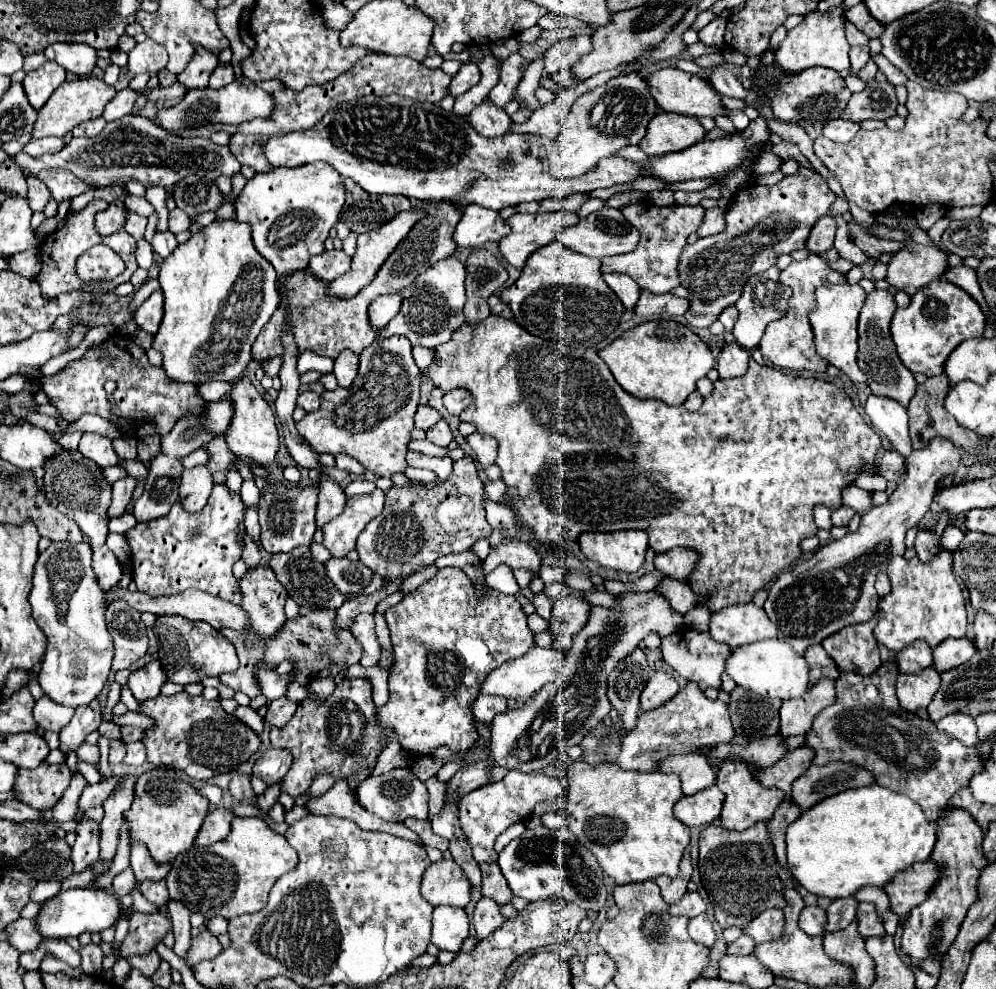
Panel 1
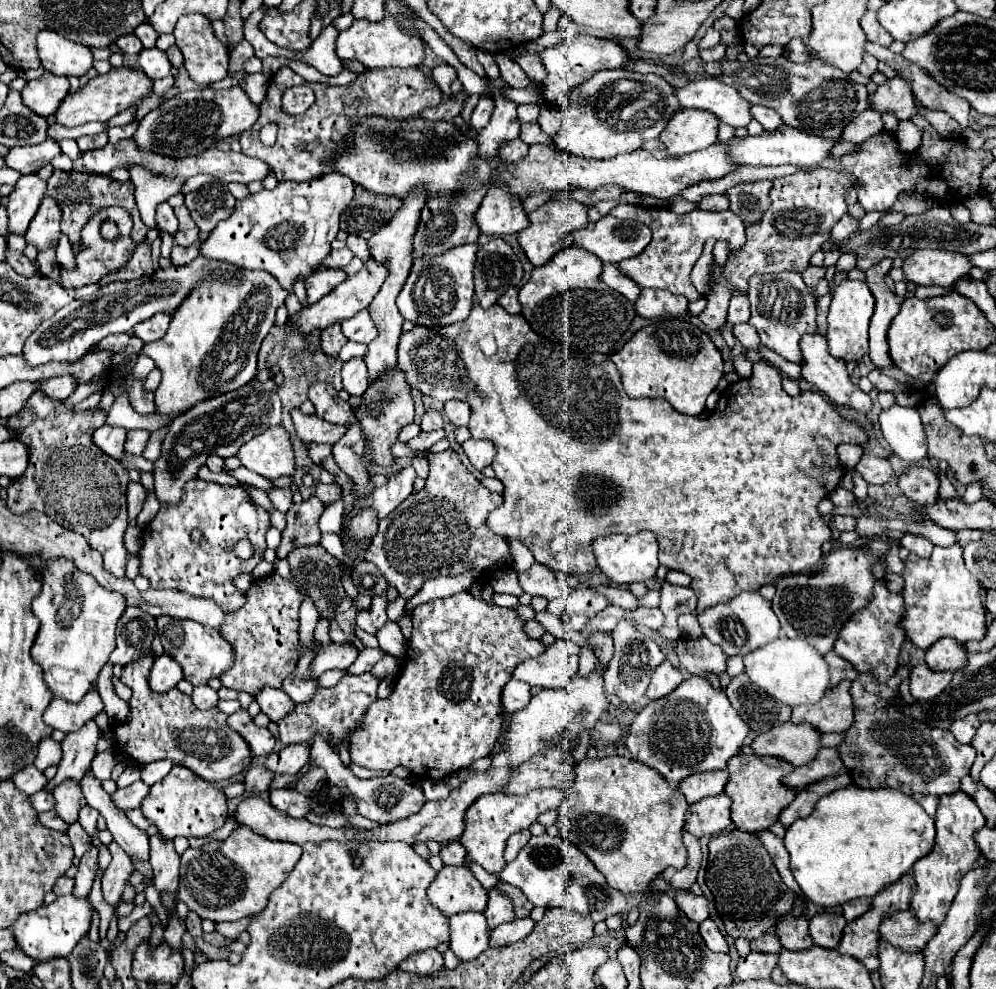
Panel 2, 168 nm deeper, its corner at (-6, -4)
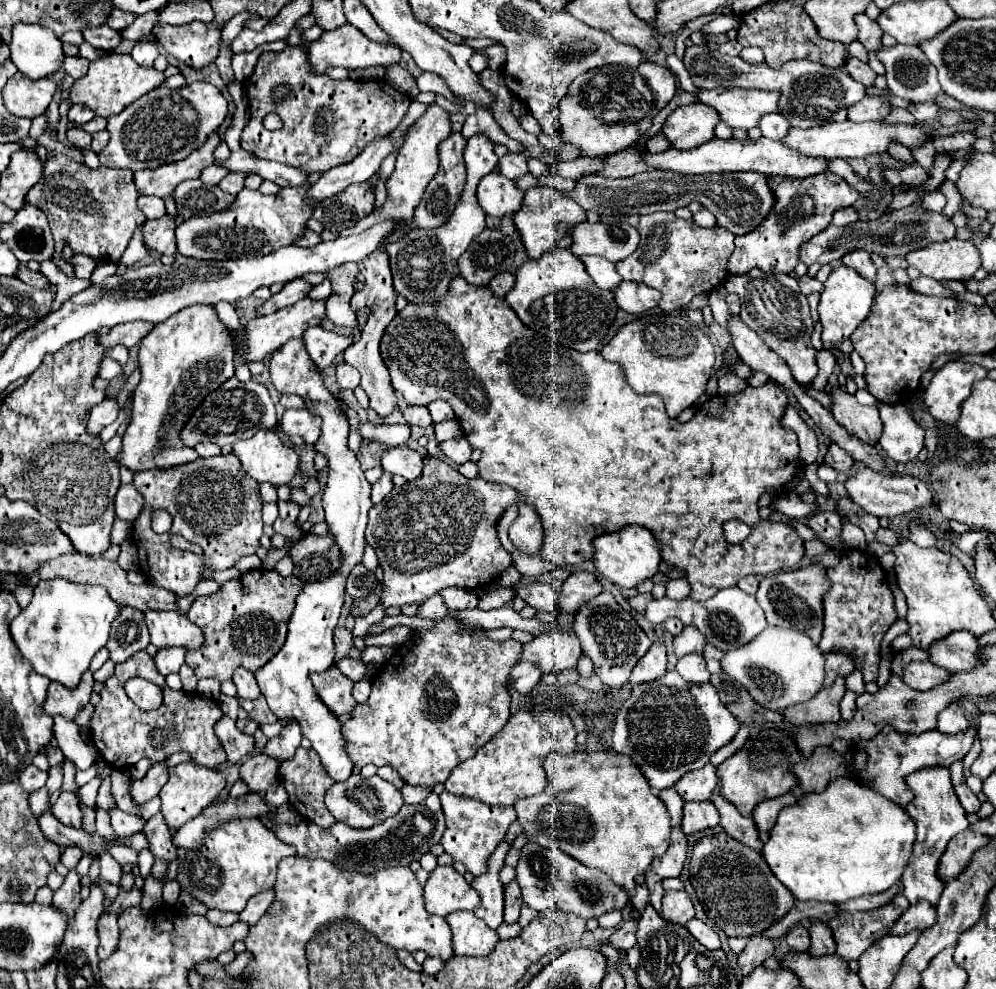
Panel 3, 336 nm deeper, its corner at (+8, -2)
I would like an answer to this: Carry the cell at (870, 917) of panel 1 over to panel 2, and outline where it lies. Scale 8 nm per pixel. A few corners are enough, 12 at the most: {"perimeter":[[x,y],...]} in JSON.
{"perimeter":[[912,910],[894,912],[880,924],[882,940],[924,950],[936,932]]}

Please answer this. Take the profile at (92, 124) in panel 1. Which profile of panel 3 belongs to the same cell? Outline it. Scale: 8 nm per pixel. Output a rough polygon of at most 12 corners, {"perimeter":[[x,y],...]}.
{"perimeter":[[82,128],[66,132],[66,140],[80,150],[88,150],[92,136]]}

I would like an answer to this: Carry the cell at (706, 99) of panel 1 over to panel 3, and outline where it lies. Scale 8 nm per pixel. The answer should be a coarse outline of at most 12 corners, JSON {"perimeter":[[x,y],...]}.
{"perimeter":[[698,90],[730,128],[750,130],[778,112],[778,92]]}

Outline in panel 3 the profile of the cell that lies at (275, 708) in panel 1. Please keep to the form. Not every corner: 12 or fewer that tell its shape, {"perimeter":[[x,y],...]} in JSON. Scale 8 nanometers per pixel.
{"perimeter":[[238,668],[232,682],[240,698],[256,700],[260,688],[252,672]]}

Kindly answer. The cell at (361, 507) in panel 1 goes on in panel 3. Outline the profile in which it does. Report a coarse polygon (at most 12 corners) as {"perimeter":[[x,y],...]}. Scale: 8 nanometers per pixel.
{"perimeter":[[388,472],[372,484],[372,502],[384,500],[394,488]]}

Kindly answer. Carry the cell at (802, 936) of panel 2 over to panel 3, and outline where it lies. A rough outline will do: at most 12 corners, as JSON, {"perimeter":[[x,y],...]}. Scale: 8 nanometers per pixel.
{"perimeter":[[802,926],[786,934],[790,950],[806,952],[810,946],[808,930]]}

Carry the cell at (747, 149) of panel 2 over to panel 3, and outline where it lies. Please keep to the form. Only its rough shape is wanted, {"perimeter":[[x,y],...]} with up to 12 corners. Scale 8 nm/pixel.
{"perimeter":[[830,122],[790,128],[784,144],[814,158],[864,158],[932,138],[918,124]]}

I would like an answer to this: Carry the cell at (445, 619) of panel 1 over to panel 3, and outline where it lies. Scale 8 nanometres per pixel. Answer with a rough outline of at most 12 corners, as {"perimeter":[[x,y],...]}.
{"perimeter":[[436,618],[342,724],[434,786],[510,716],[518,640]]}

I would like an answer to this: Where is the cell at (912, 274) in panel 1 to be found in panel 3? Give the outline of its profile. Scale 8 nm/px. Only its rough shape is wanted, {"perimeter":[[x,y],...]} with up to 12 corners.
{"perimeter":[[952,238],[906,254],[920,276],[966,282],[972,242]]}

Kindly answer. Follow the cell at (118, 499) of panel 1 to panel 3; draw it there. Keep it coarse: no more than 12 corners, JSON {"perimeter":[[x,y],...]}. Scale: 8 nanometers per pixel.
{"perimeter":[[132,484],[116,494],[116,516],[134,522],[142,510],[142,496]]}

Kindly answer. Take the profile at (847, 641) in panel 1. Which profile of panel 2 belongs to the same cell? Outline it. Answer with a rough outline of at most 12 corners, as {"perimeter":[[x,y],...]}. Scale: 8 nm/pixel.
{"perimeter":[[878,580],[834,652],[886,682],[898,668],[904,598]]}

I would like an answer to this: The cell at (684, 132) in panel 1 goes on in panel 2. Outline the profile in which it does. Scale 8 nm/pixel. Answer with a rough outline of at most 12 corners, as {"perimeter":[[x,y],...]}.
{"perimeter":[[678,110],[660,140],[674,156],[718,142],[720,120]]}

